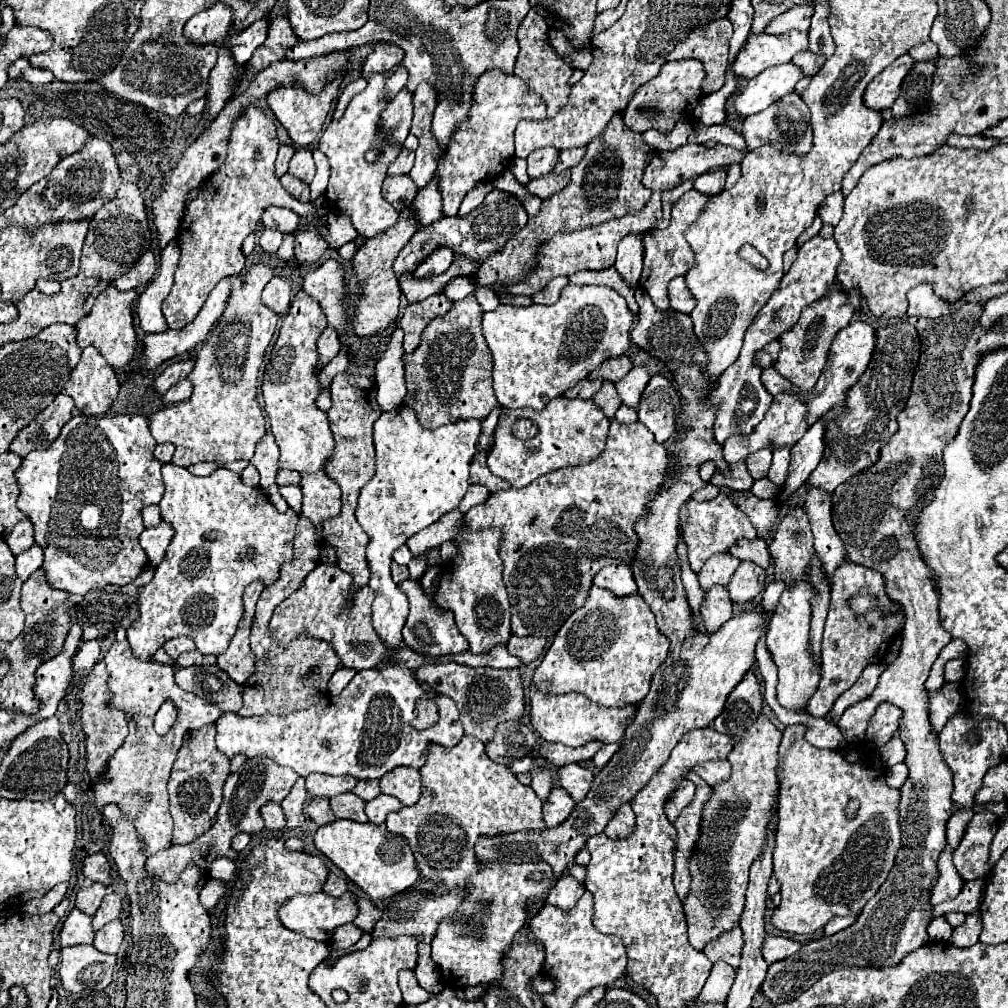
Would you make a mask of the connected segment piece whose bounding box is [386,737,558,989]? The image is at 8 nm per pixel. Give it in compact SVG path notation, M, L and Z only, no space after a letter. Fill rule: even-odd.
M462 737L462 741L454 747L444 747L438 743L430 745L428 761L424 763L424 769L420 769L422 775L422 795L420 799L410 805L402 807L396 813L390 813L386 819L386 827L390 833L400 833L408 839L412 853L416 855L416 861L420 865L420 875L424 879L430 879L434 883L444 883L448 887L468 887L468 899L464 905L454 913L452 917L446 917L432 939L432 959L440 967L444 981L448 981L448 987L470 987L478 983L488 983L498 977L504 977L504 955L512 947L514 935L526 925L526 919L530 915L530 901L548 895L548 891L558 883L554 877L552 867L544 862L522 863L522 865L480 865L474 857L474 843L478 835L496 835L502 831L524 831L524 829L544 829L546 823L542 819L542 801L536 797L536 793L522 785L506 765L494 763L486 751L484 743L476 741L474 737ZM482 903L486 903L486 915L482 911ZM460 915L476 915L478 921L484 923L486 931L480 935L480 939L470 931L462 929L460 925L454 925L454 921Z

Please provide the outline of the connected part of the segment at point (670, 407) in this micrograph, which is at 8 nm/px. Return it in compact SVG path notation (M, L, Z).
M662 373L652 375L648 381L642 397L640 397L640 407L638 407L638 421L644 423L654 435L658 443L664 443L676 433L676 419L678 419L678 405L680 405L680 395L678 389L672 385L670 379L666 379Z

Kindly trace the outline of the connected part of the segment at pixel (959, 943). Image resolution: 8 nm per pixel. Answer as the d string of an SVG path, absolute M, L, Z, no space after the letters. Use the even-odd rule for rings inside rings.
M970 913L970 915L966 915L966 921L960 927L953 928L950 941L956 947L970 947L970 945L978 943L980 931L982 931L980 913Z

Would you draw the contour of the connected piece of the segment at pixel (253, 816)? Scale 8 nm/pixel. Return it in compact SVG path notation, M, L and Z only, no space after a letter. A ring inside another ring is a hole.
M248 759L236 773L232 773L224 783L224 801L216 813L216 823L212 829L202 833L196 841L186 845L172 845L172 849L166 849L164 853L156 853L148 857L146 871L160 877L166 883L178 881L180 873L186 869L186 865L212 865L218 857L230 857L232 861L240 861L242 855L230 847L230 839L238 833L258 833L264 829L264 821L260 815L260 807L266 803L280 803L292 785L296 783L298 775L292 769L284 769L280 765L272 765L272 761L264 759Z

